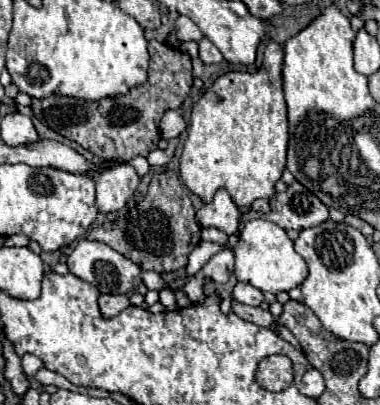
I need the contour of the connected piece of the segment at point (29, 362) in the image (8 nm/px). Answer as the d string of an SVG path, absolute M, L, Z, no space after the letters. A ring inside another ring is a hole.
M25 354L23 356L23 370L27 372L29 378L33 378L39 368L43 368L43 362L37 356L33 356L33 354Z

